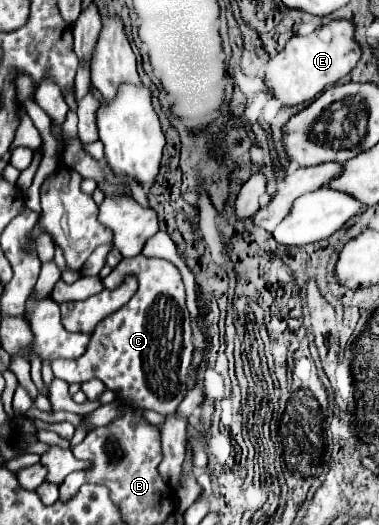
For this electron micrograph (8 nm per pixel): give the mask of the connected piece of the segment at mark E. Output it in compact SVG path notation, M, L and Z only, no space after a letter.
M341 18L331 20L309 36L293 36L287 46L275 58L271 58L265 72L265 82L271 88L273 98L279 98L287 106L305 104L345 78L357 66L363 52L361 44L355 38L355 30L357 26L353 20Z

